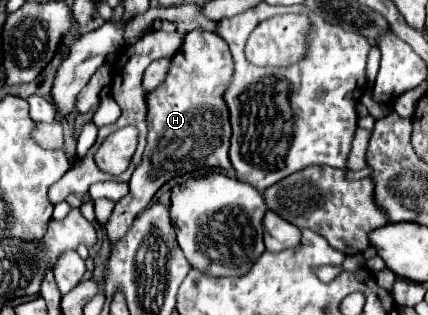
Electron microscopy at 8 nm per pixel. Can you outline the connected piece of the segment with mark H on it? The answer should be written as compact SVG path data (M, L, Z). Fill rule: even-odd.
M200 28L186 32L182 48L172 60L166 82L148 94L148 146L142 164L134 170L128 182L130 192L116 202L110 220L106 222L110 242L116 242L126 234L134 218L170 178L198 168L232 168L228 158L232 130L228 106L222 98L224 88L232 82L232 72L232 54L220 36Z

